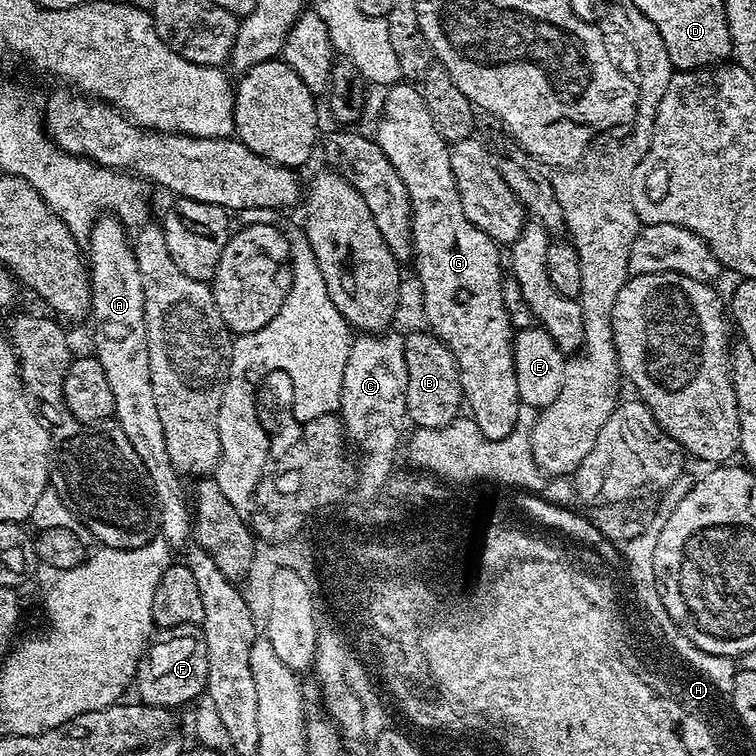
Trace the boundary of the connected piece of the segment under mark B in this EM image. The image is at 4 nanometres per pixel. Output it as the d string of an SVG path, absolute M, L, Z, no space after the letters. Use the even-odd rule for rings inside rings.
M423 331L404 336L408 419L413 425L422 428L441 428L455 422L466 404L460 381L460 367L456 364L452 351L436 337L435 332Z

